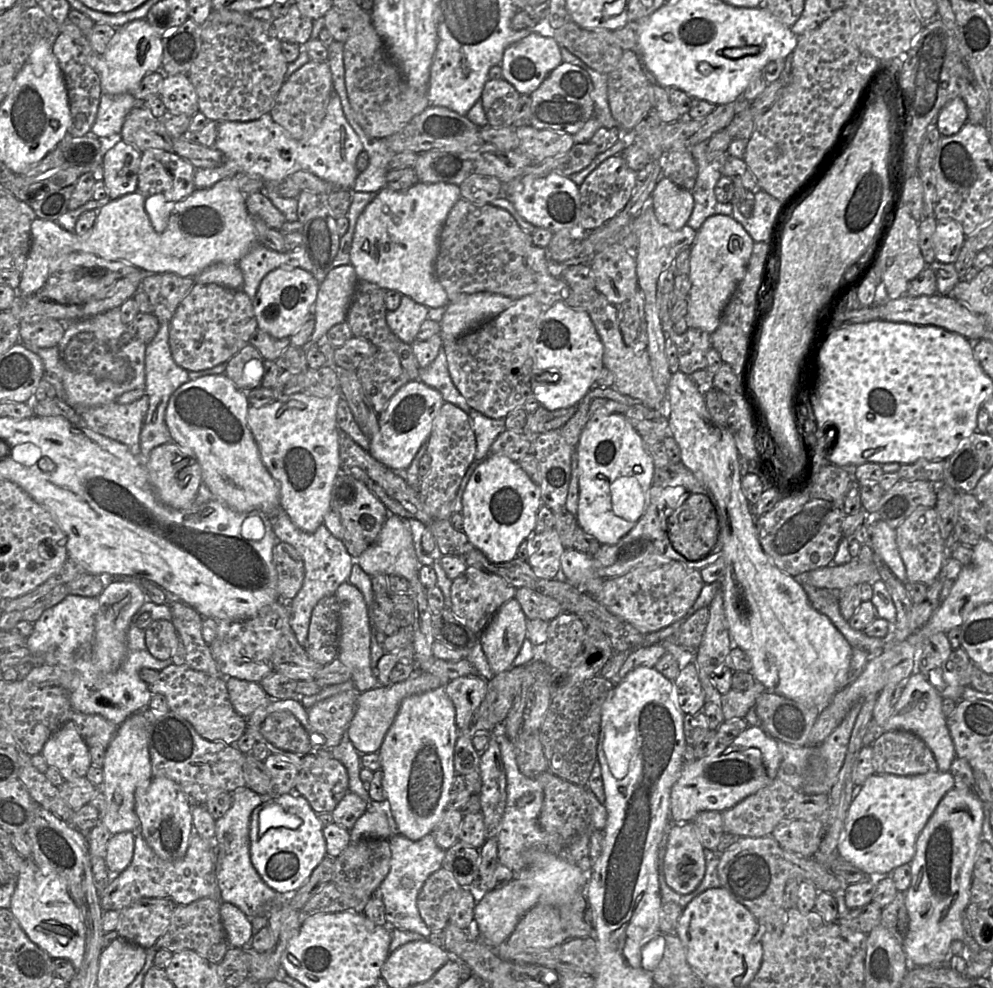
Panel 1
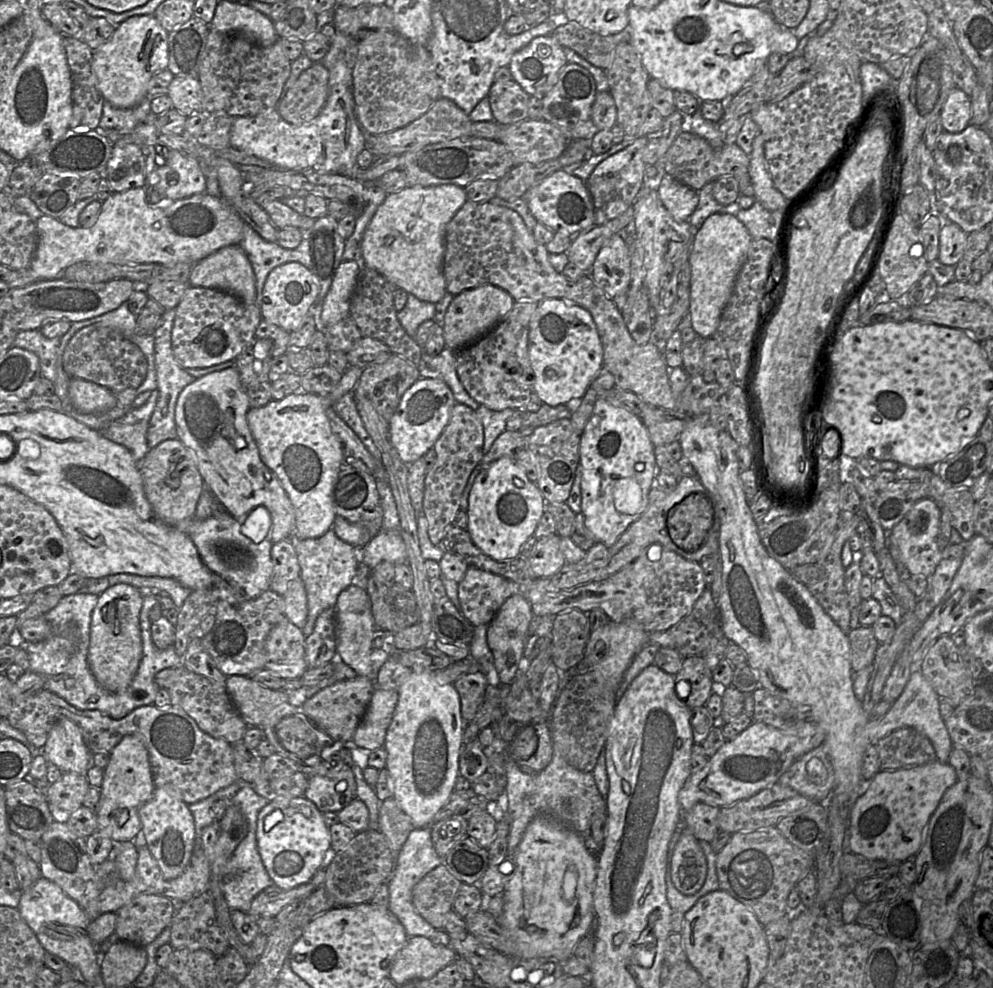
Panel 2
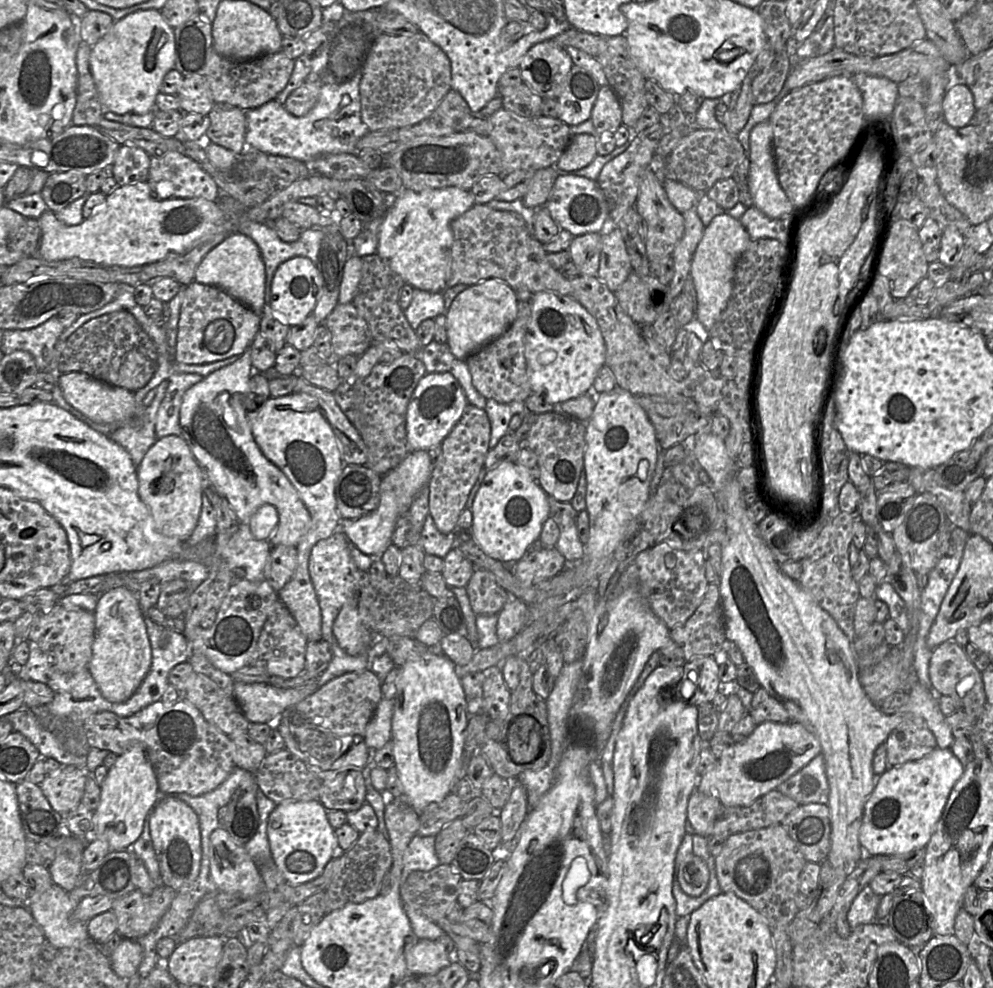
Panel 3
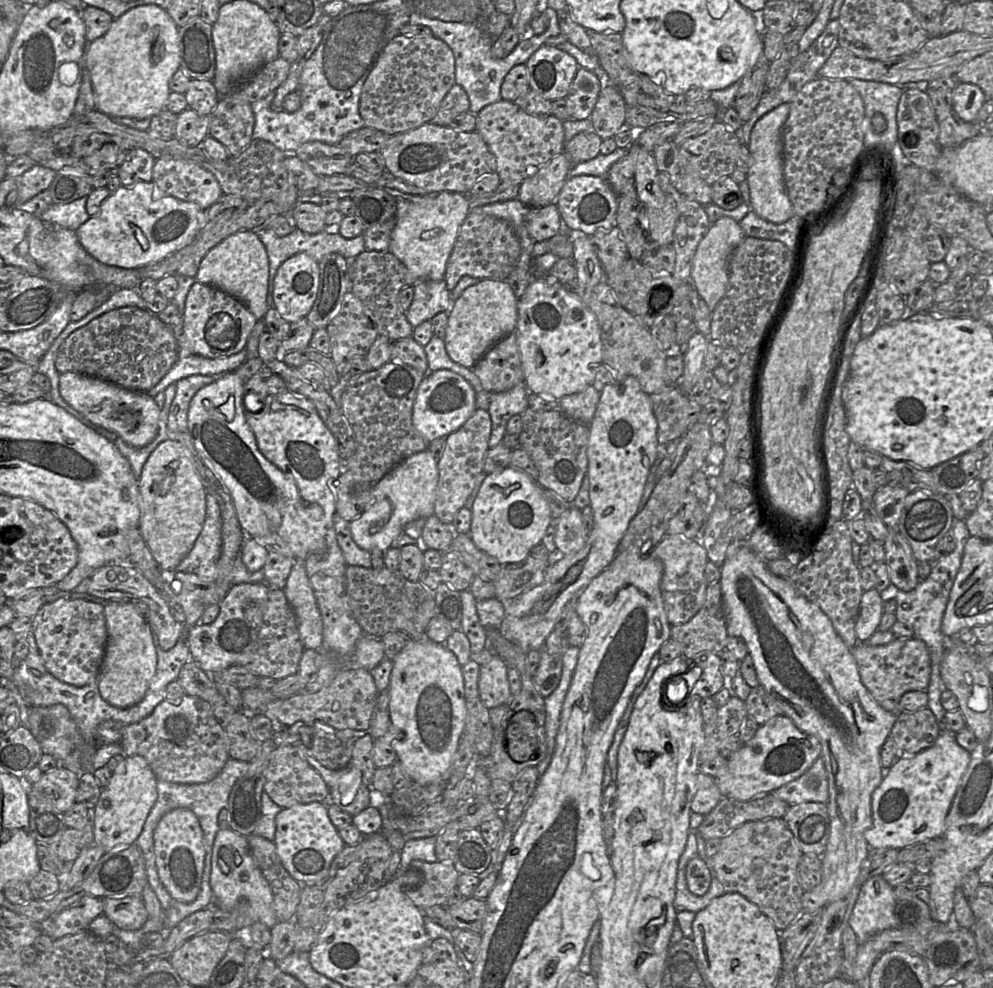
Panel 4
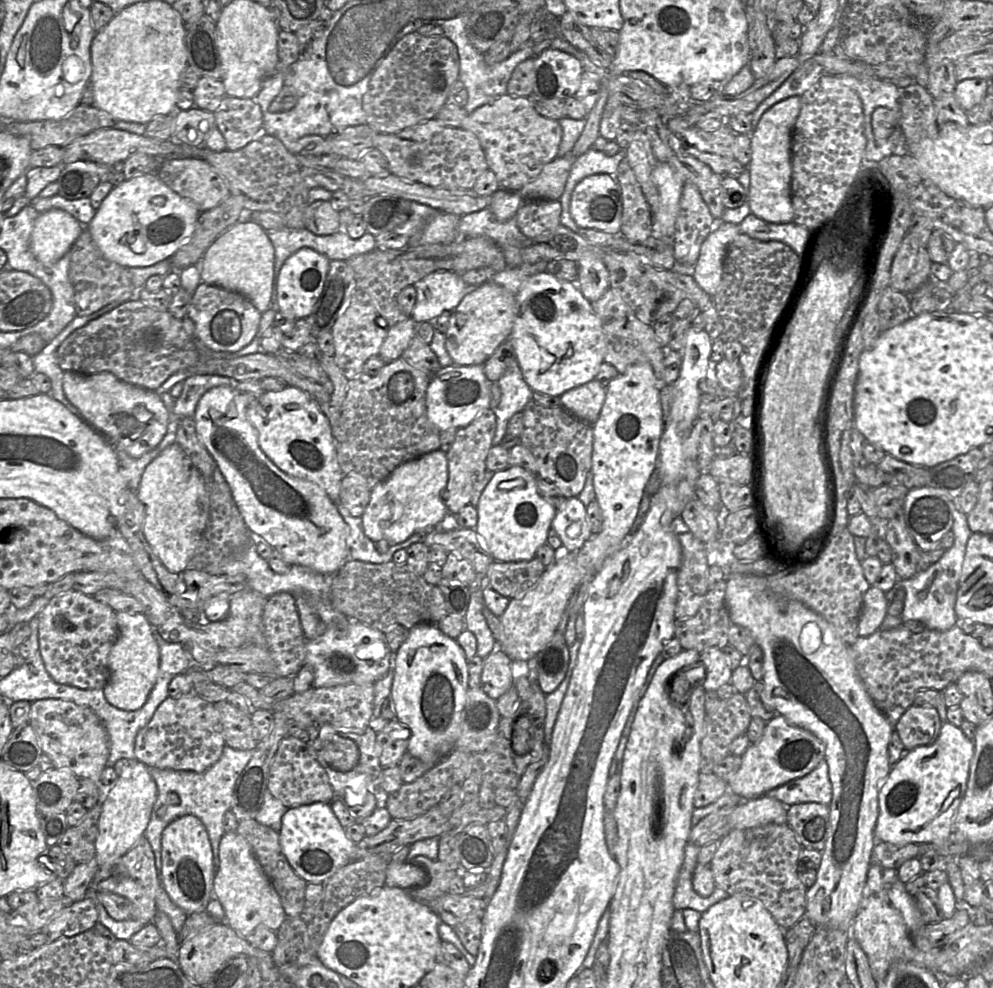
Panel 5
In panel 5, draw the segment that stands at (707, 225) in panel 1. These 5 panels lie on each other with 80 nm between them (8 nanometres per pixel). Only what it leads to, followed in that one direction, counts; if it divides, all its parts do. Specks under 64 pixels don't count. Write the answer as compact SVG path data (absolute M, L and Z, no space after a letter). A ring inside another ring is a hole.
M719 221L702 243L693 278L712 297L722 281L728 246L739 233L739 225Z

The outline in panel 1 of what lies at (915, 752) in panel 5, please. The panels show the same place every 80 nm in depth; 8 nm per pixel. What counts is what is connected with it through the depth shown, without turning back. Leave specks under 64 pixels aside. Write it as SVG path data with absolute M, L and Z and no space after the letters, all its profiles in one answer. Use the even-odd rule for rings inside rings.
M935 771L935 772L928 772L925 774L917 774L917 775L895 775L895 774L887 774L887 773L873 773L872 775L868 776L865 782L862 784L862 789L860 790L859 794L852 799L851 804L849 806L847 816L844 821L844 826L840 834L840 838L837 845L837 853L844 858L845 860L849 861L851 864L865 872L869 875L866 879L876 878L876 876L889 876L891 872L898 866L910 863L912 858L915 855L916 851L916 842L920 832L924 828L925 824L927 823L928 819L934 812L935 808L937 807L938 803L945 795L947 791L954 787L954 778L952 773L943 772L943 771Z

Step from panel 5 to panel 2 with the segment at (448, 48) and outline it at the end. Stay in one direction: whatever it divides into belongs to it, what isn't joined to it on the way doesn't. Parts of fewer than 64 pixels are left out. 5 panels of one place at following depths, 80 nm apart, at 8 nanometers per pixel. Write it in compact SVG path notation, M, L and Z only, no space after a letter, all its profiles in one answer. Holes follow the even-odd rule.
M365 29L352 71L353 97L360 126L370 135L403 128L441 98L441 79L427 47L411 43L395 29Z

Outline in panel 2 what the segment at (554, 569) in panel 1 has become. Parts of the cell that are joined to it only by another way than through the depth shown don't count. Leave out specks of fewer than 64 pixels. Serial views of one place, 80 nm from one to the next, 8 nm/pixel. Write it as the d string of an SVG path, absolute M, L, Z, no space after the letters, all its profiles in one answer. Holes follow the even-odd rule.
M555 533L537 540L530 557L527 558L529 569L537 578L555 575L566 563L560 549L560 539Z

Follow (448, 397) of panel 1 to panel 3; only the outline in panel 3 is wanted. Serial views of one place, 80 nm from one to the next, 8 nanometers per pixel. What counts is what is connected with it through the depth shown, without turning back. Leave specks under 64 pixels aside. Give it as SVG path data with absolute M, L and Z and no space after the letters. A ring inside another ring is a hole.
M430 342L421 348L420 360L423 362L427 374L446 372L452 374L463 388L468 404L484 410L487 399L473 386L466 361L457 359L447 344Z

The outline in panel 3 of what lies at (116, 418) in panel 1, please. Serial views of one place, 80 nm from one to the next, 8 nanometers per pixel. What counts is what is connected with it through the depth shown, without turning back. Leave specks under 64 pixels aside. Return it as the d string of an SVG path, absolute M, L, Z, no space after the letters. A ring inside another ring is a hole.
M168 381L155 388L155 396L148 404L138 404L138 418L135 422L122 425L108 437L123 447L138 468L148 450L158 440L155 423L159 406L166 394Z

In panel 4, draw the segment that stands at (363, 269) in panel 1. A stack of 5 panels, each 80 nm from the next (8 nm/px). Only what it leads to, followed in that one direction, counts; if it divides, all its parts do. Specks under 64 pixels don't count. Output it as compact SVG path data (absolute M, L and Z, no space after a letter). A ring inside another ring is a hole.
M443 191L422 198L398 199L397 223L391 233L388 251L394 254L415 278L441 281L459 230L470 212L466 194Z

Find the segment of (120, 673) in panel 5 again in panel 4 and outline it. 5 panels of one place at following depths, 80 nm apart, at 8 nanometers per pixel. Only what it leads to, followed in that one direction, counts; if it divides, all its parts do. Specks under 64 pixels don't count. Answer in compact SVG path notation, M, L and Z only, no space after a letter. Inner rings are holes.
M130 601L105 602L104 614L108 637L96 682L106 702L119 708L131 707L143 699L156 672L157 652L152 629Z

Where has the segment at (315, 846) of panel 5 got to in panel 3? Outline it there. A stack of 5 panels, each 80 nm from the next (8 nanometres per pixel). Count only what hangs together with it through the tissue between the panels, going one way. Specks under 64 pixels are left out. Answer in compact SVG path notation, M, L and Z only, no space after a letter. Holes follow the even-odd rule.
M318 800L276 805L268 818L267 837L273 861L286 883L293 886L318 878L339 851L335 829L327 819L327 810Z

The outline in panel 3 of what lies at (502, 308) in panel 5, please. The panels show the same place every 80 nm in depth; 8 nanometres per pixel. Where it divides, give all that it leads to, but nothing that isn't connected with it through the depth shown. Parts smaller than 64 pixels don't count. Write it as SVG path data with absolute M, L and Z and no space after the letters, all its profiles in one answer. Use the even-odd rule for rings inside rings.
M487 279L468 286L452 302L446 315L447 345L459 360L471 355L502 336L517 316L516 292L499 279Z

